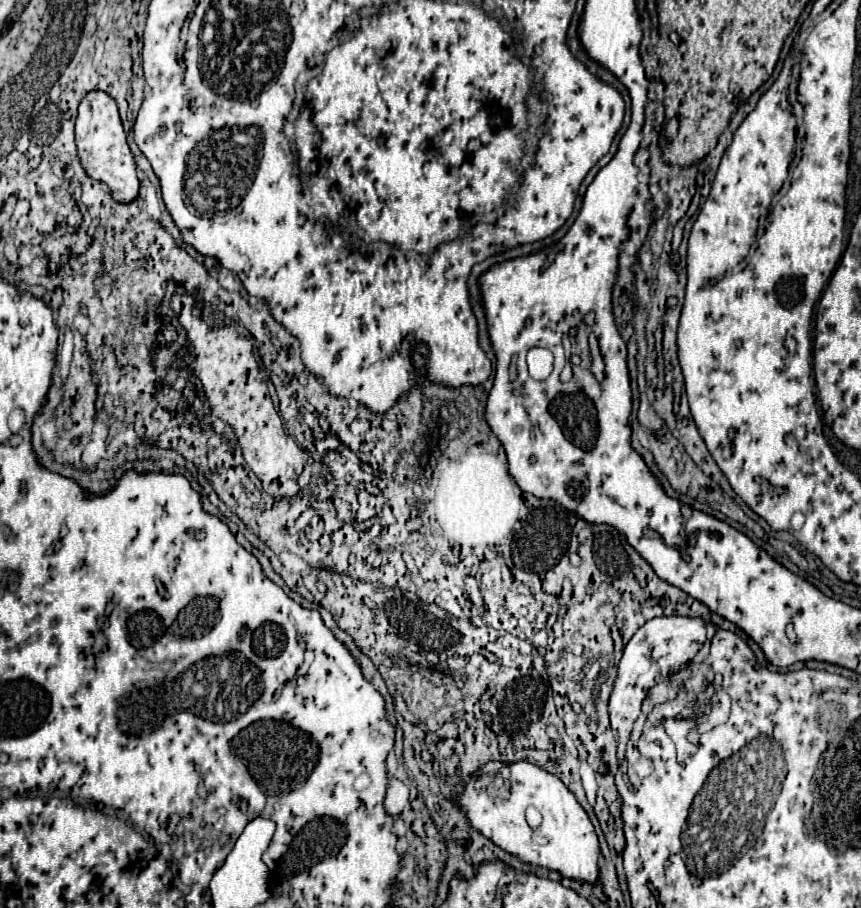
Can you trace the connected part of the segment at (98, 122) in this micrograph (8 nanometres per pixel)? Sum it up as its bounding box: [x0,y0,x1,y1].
[76,92,140,204]

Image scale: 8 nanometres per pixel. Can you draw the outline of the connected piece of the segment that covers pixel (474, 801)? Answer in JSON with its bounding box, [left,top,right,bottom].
[460,762,600,884]

